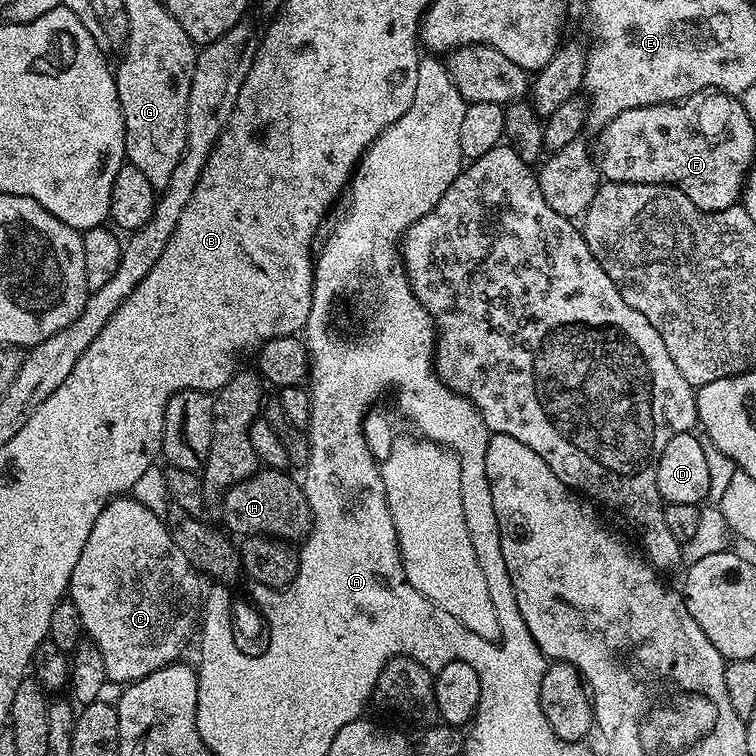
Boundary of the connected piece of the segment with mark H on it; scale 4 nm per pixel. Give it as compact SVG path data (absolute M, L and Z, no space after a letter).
M260 470L249 480L233 484L222 496L225 526L244 536L240 538L267 536L285 542L303 541L312 530L312 511L303 487L288 474L284 470Z

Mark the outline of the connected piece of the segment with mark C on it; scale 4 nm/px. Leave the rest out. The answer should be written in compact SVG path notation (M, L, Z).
M125 494L111 500L106 506L106 510L102 510L102 514L98 514L98 522L94 522L94 530L90 530L90 538L86 538L86 546L82 546L82 554L78 557L78 566L74 566L74 574L70 574L66 596L74 606L78 606L78 614L87 639L96 644L98 650L102 650L102 662L106 662L106 674L113 685L115 683L120 684L119 686L130 685L135 680L141 680L150 674L154 674L154 670L167 668L179 661L176 659L179 658L180 651L187 646L188 639L191 636L193 639L194 629L198 624L198 613L202 608L202 587L200 588L199 579L201 577L197 570L192 567L185 554L175 544L167 523L159 513L152 512L137 500L133 500L131 495Z

